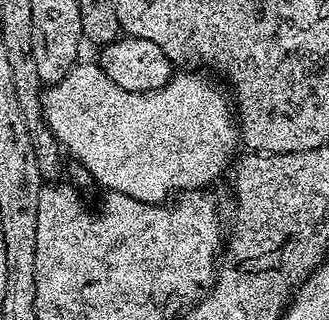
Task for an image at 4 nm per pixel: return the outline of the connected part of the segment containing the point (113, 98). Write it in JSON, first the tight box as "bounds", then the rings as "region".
{"bounds":[42,63,240,205],"region":[[[79,63],[71,69],[68,75],[64,75],[64,79],[60,79],[58,85],[51,85],[43,92],[42,114],[46,120],[46,126],[52,131],[52,135],[58,141],[59,146],[69,156],[71,153],[74,156],[73,160],[77,164],[84,166],[95,182],[99,181],[103,185],[103,190],[111,193],[123,193],[132,199],[144,202],[146,205],[156,205],[165,202],[167,200],[165,197],[170,197],[173,193],[186,193],[189,189],[202,189],[205,185],[212,184],[225,169],[227,172],[231,168],[232,162],[239,152],[239,150],[237,151],[237,149],[240,149],[238,123],[235,110],[232,108],[231,98],[225,92],[222,94],[209,81],[209,79],[211,80],[209,76],[206,76],[207,78],[202,76],[206,75],[198,71],[178,71],[171,77],[168,84],[156,91],[151,93],[133,93],[132,91],[124,91],[124,87],[116,87],[116,83],[112,79],[108,79],[108,75],[104,75],[102,68],[96,63],[90,63],[90,65]]]}

